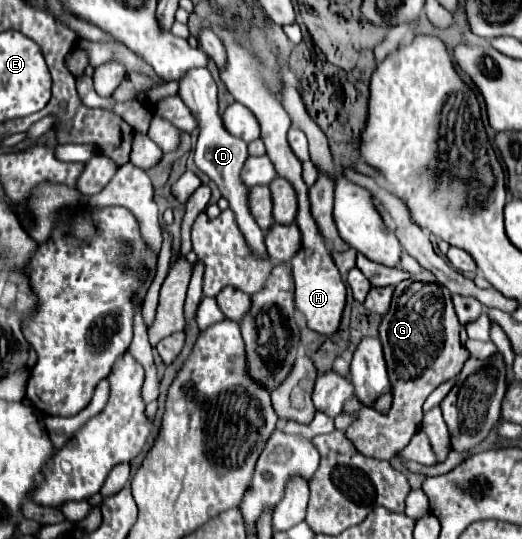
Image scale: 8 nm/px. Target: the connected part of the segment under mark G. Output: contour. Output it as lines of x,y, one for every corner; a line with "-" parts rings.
422,270
396,286
392,306
380,324
380,342
390,368
390,382
394,384
394,404
388,414
378,414
372,408
366,410
356,398
344,408
344,412
358,412
358,420
346,428
346,436
362,454
392,460
410,442
420,428
424,400
436,386
454,378
470,356
468,350
462,354
458,334
460,322
452,306
450,290
438,284
432,272

